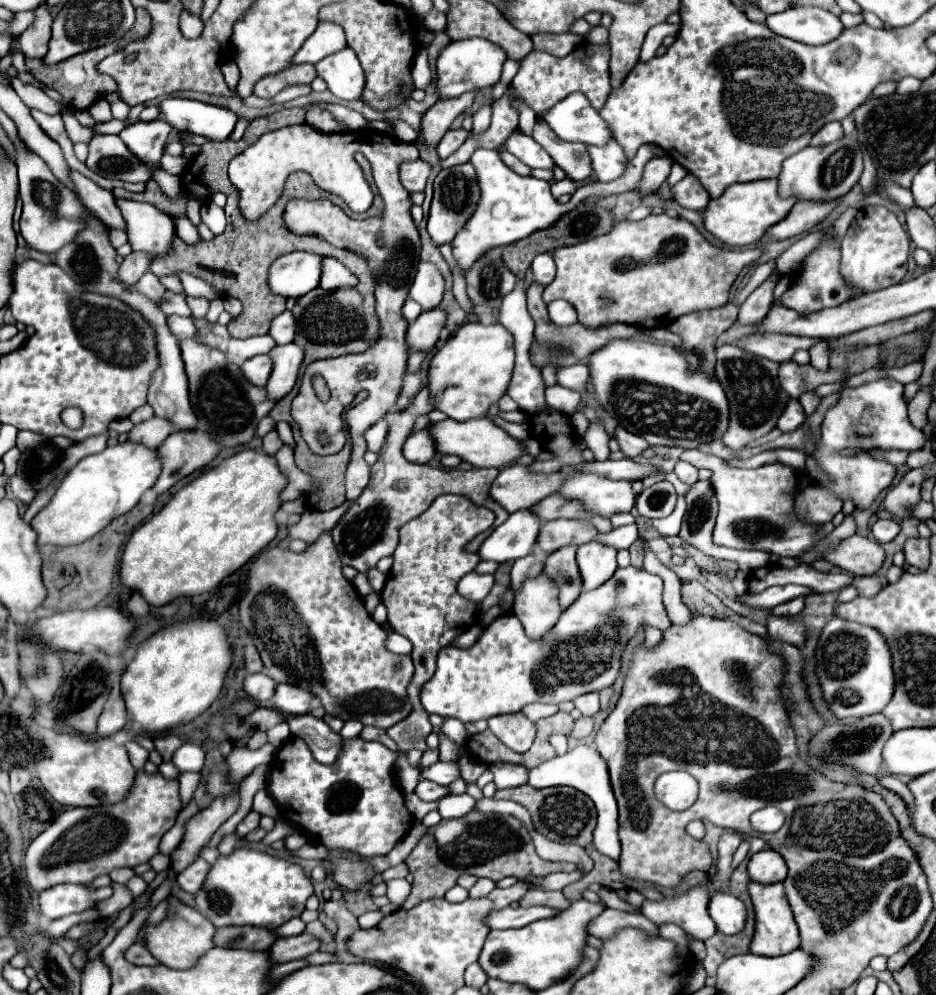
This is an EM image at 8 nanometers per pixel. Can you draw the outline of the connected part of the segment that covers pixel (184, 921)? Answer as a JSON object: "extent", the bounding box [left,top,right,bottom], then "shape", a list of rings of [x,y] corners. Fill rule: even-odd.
{"extent":[144,896,216,970],"shape":[[[169,896],[168,901],[169,906],[164,920],[158,922],[158,924],[144,926],[144,946],[148,948],[148,952],[160,964],[164,964],[168,968],[184,970],[184,968],[194,966],[196,958],[202,956],[206,950],[210,950],[214,946],[212,944],[212,936],[214,936],[216,928],[202,914],[198,914],[194,908],[186,906],[176,897]]]}

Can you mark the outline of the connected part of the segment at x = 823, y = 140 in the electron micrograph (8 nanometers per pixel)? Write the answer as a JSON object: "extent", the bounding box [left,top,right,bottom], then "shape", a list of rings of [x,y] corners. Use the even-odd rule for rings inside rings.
{"extent":[810,122,844,146],"shape":[[[830,122],[830,124],[826,124],[818,134],[814,134],[814,136],[812,136],[810,146],[824,146],[824,144],[832,144],[832,142],[840,140],[842,136],[844,136],[842,124],[840,124],[840,122]]]}

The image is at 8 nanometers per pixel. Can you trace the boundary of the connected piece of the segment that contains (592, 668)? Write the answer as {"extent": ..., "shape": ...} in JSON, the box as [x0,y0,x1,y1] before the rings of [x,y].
{"extent":[420,566,670,722],"shape":[[[634,566],[618,568],[608,582],[604,582],[596,590],[582,592],[580,598],[576,598],[576,602],[562,612],[556,626],[540,640],[530,640],[524,634],[522,622],[512,612],[506,612],[484,628],[482,636],[472,648],[462,650],[446,646],[444,650],[440,650],[436,672],[430,682],[424,684],[420,702],[428,712],[434,712],[438,716],[454,716],[460,722],[476,722],[500,714],[520,712],[526,704],[532,702],[560,704],[588,692],[600,692],[614,682],[620,670],[622,648],[636,632],[636,628],[644,622],[660,630],[666,630],[670,626],[670,618],[662,604],[662,578]]]}

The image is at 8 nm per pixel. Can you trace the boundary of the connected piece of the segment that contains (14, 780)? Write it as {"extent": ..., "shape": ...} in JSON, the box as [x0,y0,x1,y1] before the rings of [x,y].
{"extent":[10,766,32,794],"shape":[[[16,766],[16,768],[10,770],[10,784],[12,784],[12,792],[14,794],[24,792],[28,788],[30,780],[32,780],[32,770],[22,768],[22,766]]]}

